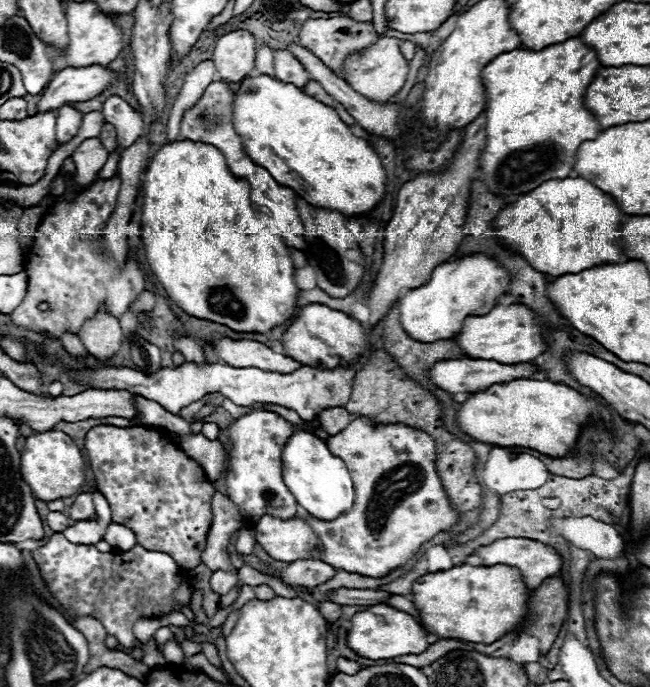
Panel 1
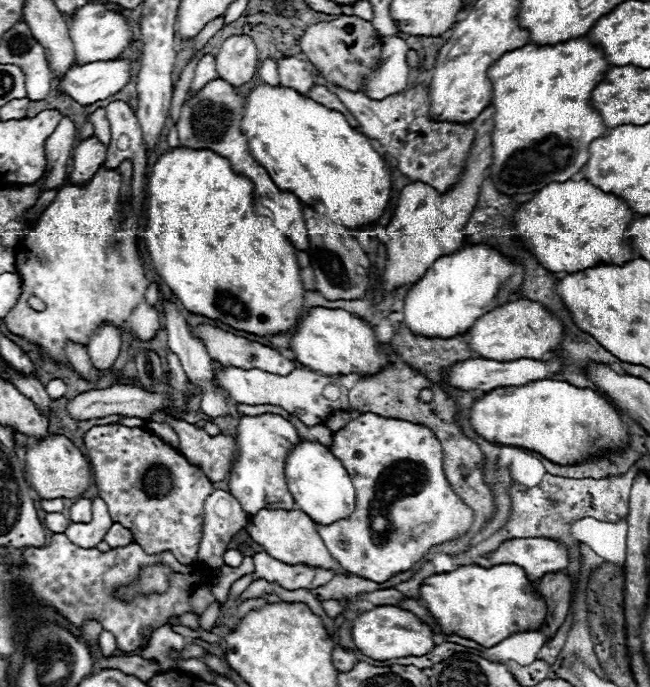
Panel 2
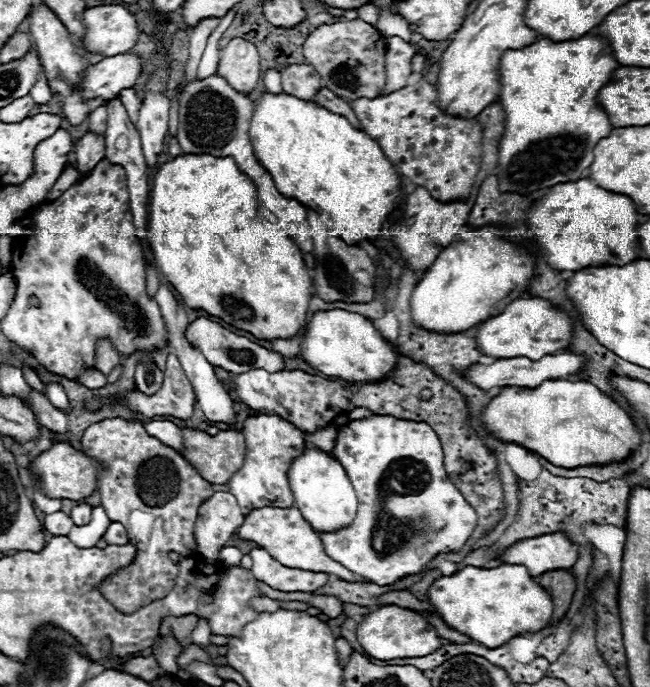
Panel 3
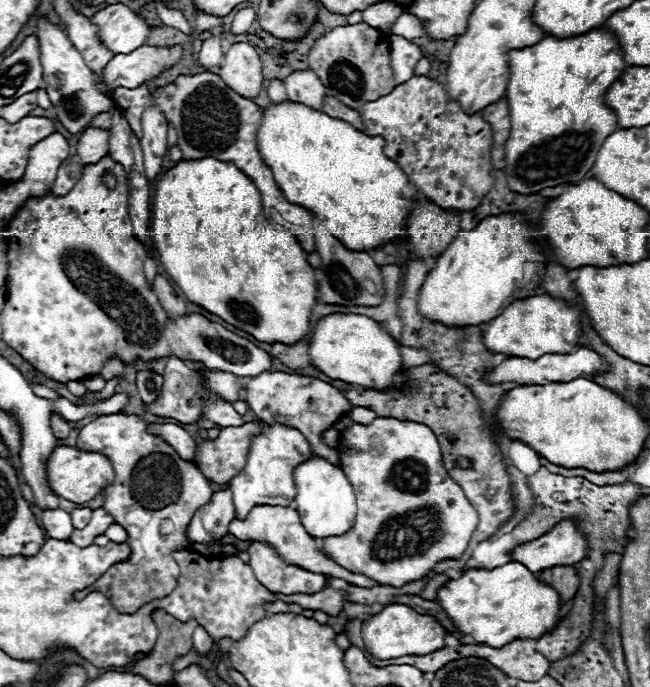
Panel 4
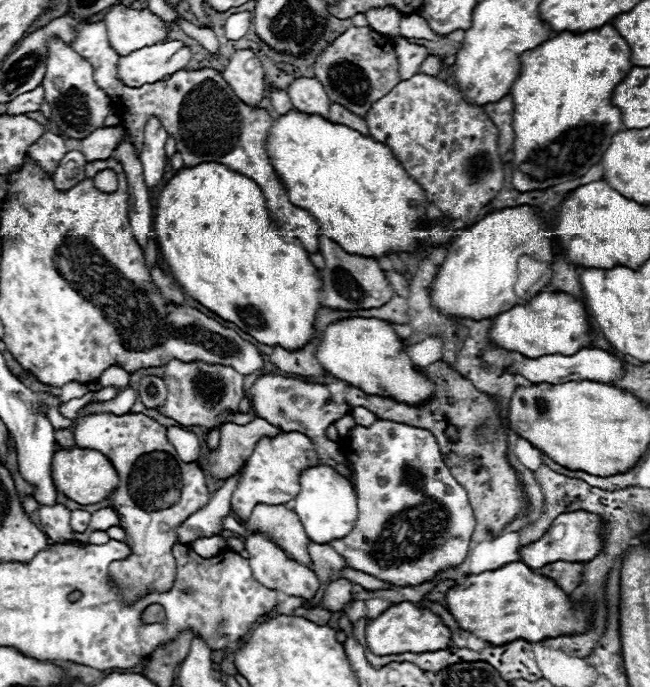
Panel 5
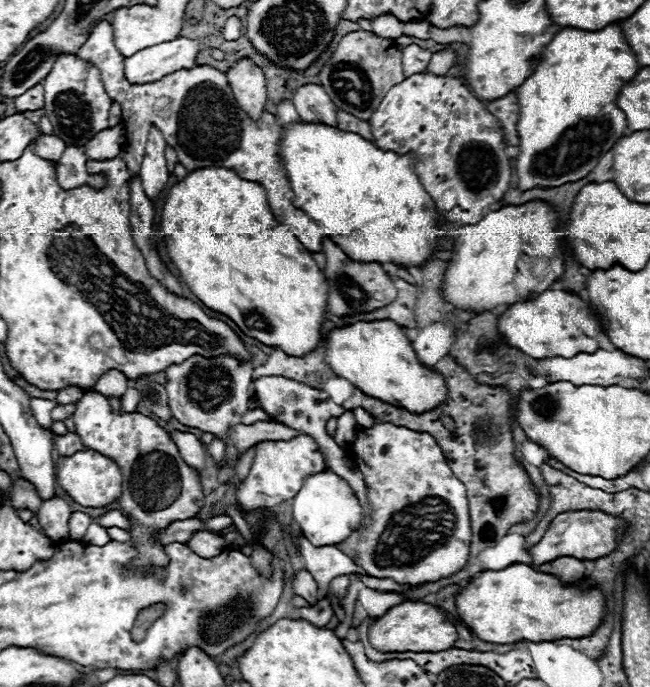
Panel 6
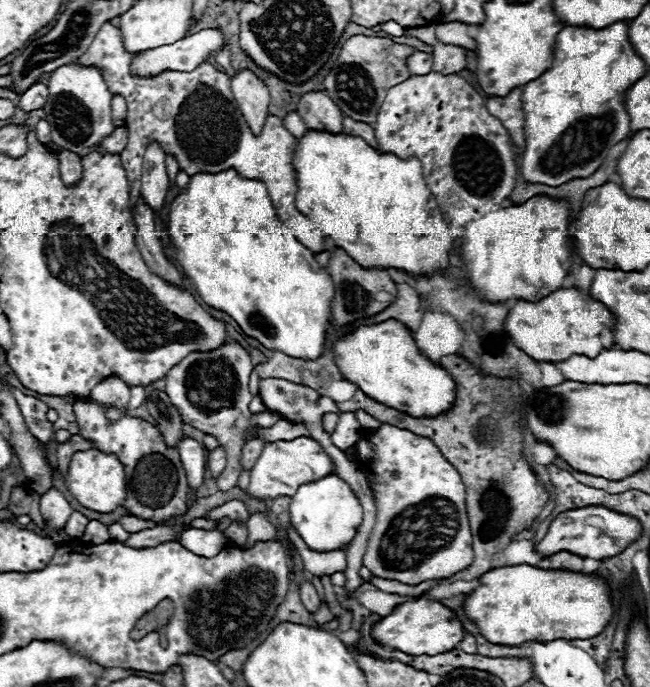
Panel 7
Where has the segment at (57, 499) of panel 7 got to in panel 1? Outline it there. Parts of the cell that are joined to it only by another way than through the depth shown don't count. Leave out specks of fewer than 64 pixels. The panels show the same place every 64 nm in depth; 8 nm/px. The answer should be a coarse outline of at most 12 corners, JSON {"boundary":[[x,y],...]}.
{"boundary":[[48,512],[46,524],[54,532],[68,528],[68,516]]}

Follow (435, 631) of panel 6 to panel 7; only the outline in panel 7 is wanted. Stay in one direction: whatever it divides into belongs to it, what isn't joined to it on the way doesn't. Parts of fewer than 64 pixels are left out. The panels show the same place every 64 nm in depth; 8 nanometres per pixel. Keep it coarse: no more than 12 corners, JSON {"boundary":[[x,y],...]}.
{"boundary":[[444,604],[396,606],[372,636],[410,656],[454,650],[466,634]]}

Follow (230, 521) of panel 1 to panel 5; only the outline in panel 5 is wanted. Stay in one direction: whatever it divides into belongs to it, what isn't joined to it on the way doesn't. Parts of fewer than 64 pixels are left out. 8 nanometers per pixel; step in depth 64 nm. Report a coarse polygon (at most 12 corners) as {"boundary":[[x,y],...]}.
{"boundary":[[244,466],[176,528],[178,542],[220,534]]}

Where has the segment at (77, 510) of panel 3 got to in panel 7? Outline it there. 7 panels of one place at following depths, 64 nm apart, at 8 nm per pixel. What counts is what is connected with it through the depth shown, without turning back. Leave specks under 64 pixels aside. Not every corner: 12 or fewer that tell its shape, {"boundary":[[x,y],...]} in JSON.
{"boundary":[[72,512],[66,522],[66,534],[80,538],[86,530],[88,518]]}

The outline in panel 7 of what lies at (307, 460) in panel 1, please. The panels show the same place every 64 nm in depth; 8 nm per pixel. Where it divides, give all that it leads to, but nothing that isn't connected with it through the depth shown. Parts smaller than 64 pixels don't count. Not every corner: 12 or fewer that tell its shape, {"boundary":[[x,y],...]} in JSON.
{"boundary":[[336,474],[302,484],[290,524],[310,550],[346,548],[362,506]]}

